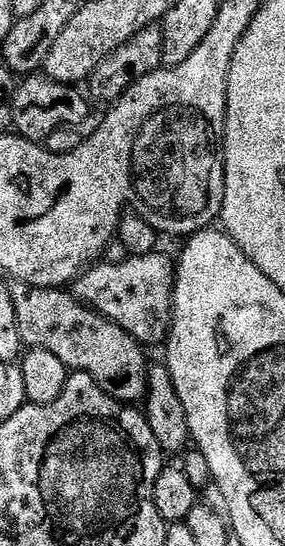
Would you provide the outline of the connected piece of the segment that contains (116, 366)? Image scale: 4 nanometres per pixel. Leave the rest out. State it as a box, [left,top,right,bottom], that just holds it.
[20,288,148,404]

